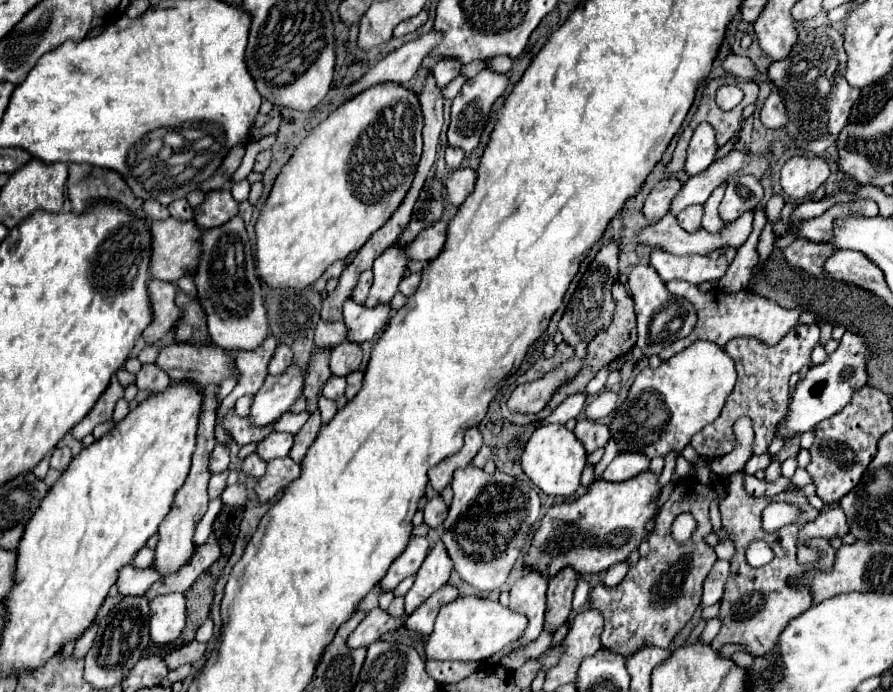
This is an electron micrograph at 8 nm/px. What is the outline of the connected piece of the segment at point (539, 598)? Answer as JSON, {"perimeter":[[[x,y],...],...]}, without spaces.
{"perimeter":[[[528,572],[510,590],[510,610],[528,618],[528,628],[524,630],[524,636],[520,636],[518,642],[512,642],[512,648],[520,648],[534,642],[544,630],[546,588],[548,580],[544,580],[542,574]]]}

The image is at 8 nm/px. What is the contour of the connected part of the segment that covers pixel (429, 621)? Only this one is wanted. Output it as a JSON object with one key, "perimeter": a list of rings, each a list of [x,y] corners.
{"perimeter":[[[450,584],[442,586],[440,592],[434,592],[414,614],[408,616],[408,620],[406,620],[404,626],[406,626],[408,630],[412,630],[412,632],[422,634],[424,638],[430,636],[430,634],[432,634],[432,628],[434,628],[434,620],[436,620],[436,616],[438,616],[438,610],[440,610],[444,604],[452,602],[456,596],[458,596],[458,590],[456,590],[454,586],[450,586]]]}

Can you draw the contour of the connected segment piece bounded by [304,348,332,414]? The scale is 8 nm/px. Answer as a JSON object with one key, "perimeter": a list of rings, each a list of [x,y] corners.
{"perimeter":[[[314,350],[314,356],[310,358],[310,368],[308,368],[308,382],[304,388],[304,398],[306,398],[306,412],[312,414],[318,410],[318,396],[320,396],[320,388],[324,386],[324,382],[332,376],[330,368],[328,368],[328,352],[330,350]]]}

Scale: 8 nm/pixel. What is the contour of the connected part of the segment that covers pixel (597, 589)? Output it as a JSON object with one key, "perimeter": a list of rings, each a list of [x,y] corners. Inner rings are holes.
{"perimeter":[[[686,478],[676,484],[656,516],[654,534],[648,536],[650,552],[642,556],[634,568],[630,568],[626,578],[616,588],[606,588],[600,584],[594,586],[590,592],[590,608],[604,616],[604,632],[600,636],[604,648],[622,654],[624,658],[632,656],[636,648],[644,648],[644,644],[668,648],[674,636],[694,616],[702,598],[702,582],[716,562],[714,550],[704,542],[704,536],[712,532],[708,506],[712,498],[722,500],[726,496],[726,486],[728,478],[716,478],[710,484],[700,484]],[[682,512],[690,512],[698,522],[692,538],[684,544],[672,538],[672,522]]]}

